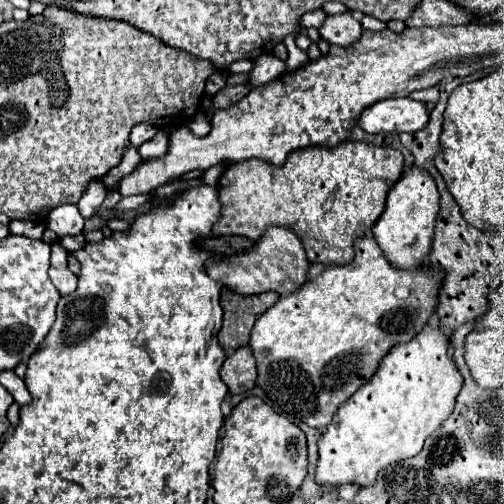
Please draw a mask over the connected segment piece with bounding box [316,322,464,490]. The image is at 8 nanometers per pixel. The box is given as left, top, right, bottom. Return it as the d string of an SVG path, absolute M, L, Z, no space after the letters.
M430 322L424 324L424 330L416 334L416 338L406 344L392 346L392 350L388 350L388 354L376 368L372 380L360 386L360 390L356 390L356 394L352 394L352 398L348 398L348 402L344 402L344 406L340 406L340 410L334 414L332 422L326 426L326 432L318 442L320 458L316 480L326 490L330 490L332 486L342 486L346 482L368 486L386 466L416 456L424 446L424 440L452 414L454 400L462 384L464 378L450 354L450 338L442 330L442 326L432 326Z

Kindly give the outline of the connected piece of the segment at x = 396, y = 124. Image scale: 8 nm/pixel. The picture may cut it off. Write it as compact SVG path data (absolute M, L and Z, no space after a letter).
M386 98L368 106L358 116L358 126L364 132L416 132L428 122L428 110L412 98Z

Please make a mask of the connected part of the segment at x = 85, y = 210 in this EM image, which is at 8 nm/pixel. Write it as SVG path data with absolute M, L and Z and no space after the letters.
M100 180L92 182L92 184L88 186L88 190L86 190L86 194L84 194L84 196L80 198L80 202L78 202L80 214L82 214L84 218L92 218L92 216L98 212L100 204L104 202L104 198L106 198L104 184L102 184Z

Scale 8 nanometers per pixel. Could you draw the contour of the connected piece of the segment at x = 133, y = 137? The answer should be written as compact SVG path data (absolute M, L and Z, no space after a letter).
M138 124L138 126L134 126L132 132L130 132L130 142L132 142L134 148L138 148L140 144L152 140L154 134L156 134L156 128L154 128L152 124Z

